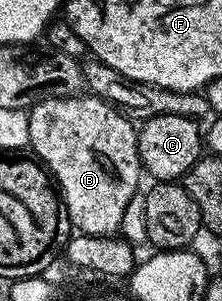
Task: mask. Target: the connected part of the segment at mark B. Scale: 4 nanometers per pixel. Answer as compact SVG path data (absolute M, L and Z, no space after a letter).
M90 92L74 98L46 98L36 102L30 107L27 119L30 149L59 183L72 227L81 234L118 235L129 200L141 190L136 123L124 111Z

